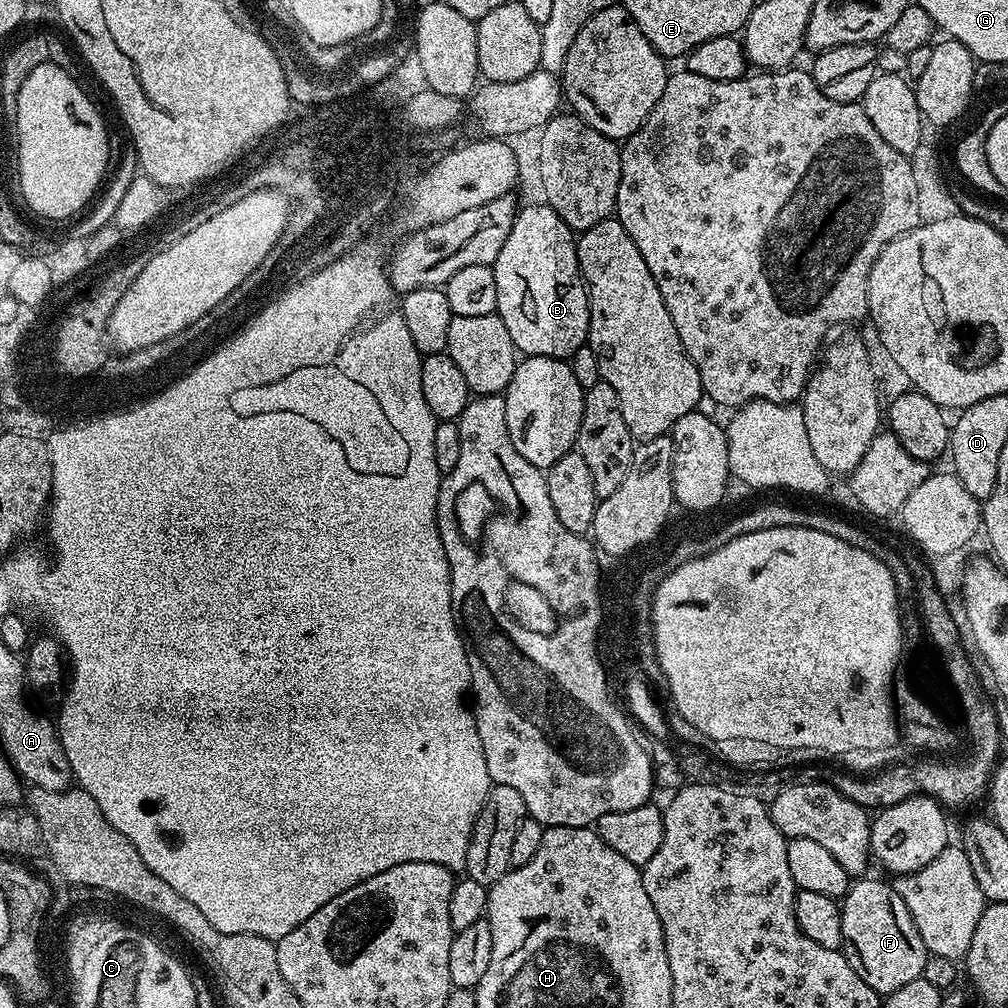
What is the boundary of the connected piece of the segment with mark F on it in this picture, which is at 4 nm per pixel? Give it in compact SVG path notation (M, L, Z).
M860 878L849 887L845 896L842 897L840 904L840 913L842 914L842 938L844 939L844 947L842 949L844 956L850 962L850 966L858 974L858 978L862 978L862 982L866 982L866 986L870 986L876 992L887 994L894 990L902 990L902 986L906 986L906 982L914 982L921 979L924 975L924 967L930 955L928 947L922 942L922 934L918 934L918 926L914 926L914 918L910 918L910 910L906 910L906 902L902 902L902 894L898 894L898 890L891 883L887 884L884 880L868 880L869 878Z

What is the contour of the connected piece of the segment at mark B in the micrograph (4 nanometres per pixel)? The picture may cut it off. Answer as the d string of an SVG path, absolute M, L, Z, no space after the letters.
M537 202L517 211L514 226L498 250L496 263L491 265L494 282L498 282L498 302L495 315L506 322L506 330L514 342L517 353L524 356L545 356L555 360L570 358L588 339L588 289L580 275L580 263L576 253L577 237L571 228L558 218L549 204Z

